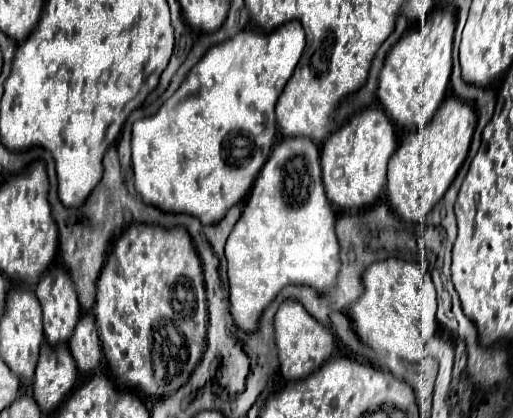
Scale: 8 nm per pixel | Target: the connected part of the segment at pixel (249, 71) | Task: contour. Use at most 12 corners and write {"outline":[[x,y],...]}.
{"outline":[[305,37],[209,49],[133,123],[141,199],[219,223],[275,143]]}

